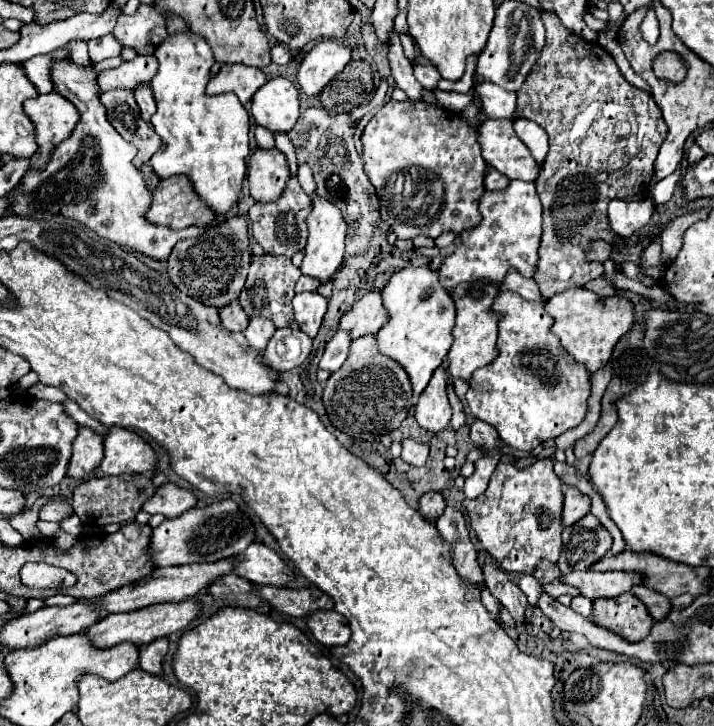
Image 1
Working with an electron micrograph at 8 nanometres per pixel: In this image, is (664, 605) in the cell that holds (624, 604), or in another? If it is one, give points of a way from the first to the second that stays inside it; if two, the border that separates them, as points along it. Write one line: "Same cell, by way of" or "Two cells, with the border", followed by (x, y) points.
Two cells, with the border (630, 592), (643, 602), (643, 605), (645, 605), (654, 621)

